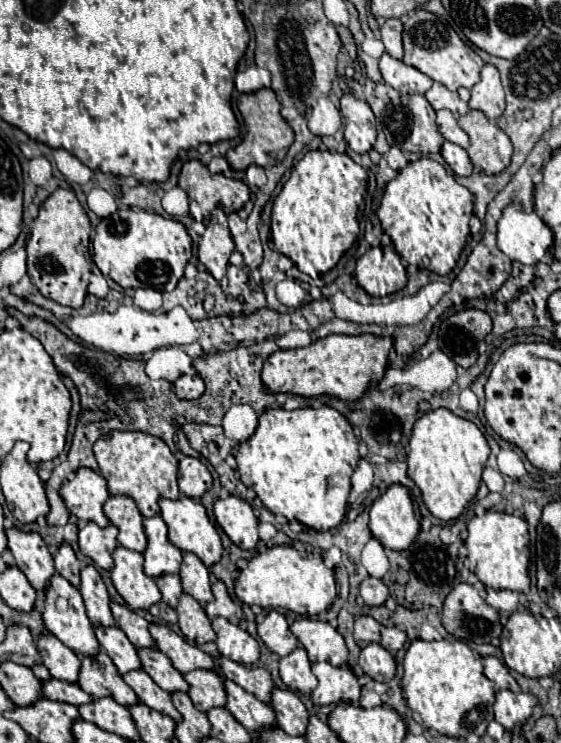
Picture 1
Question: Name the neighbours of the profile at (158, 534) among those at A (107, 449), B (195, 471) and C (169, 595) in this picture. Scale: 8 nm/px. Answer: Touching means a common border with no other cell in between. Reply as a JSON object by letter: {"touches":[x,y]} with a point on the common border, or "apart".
{"A":{"touches":[151,516]},"B":"apart","C":{"touches":[166,573]}}

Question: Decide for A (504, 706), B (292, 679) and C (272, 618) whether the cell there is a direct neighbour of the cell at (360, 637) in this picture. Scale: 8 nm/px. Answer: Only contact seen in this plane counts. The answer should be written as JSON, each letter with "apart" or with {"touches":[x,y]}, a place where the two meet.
{"A":"apart","B":"apart","C":"apart"}

